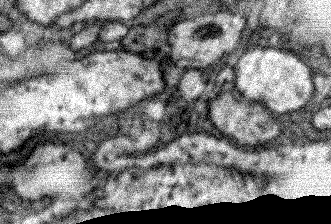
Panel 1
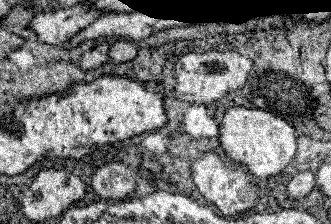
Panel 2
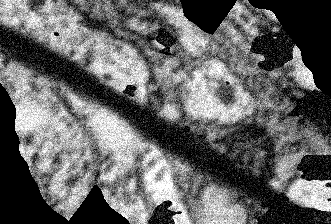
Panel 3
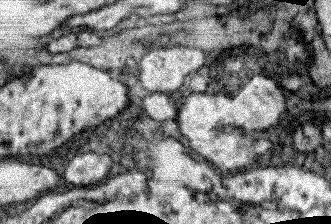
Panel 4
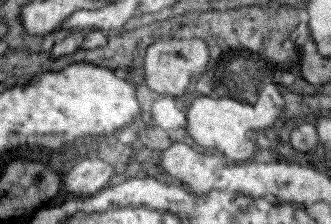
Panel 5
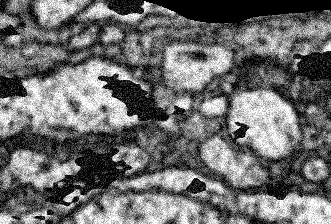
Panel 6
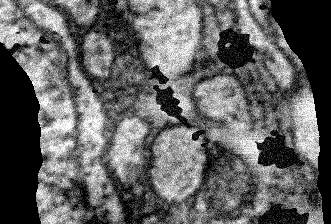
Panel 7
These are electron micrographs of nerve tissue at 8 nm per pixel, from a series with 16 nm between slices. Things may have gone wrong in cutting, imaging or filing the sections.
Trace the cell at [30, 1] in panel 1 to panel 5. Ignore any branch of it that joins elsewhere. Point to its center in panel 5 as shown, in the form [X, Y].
[40, 17]

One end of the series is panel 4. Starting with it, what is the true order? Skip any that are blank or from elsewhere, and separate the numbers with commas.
4, 7, 5, 6, 3, 2, 1

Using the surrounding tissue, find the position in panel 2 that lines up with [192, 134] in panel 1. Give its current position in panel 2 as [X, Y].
[173, 194]

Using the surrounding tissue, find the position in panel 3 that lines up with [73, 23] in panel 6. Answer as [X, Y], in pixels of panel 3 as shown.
[149, 5]

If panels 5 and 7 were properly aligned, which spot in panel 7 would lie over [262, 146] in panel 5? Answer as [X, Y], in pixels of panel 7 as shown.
[133, 191]

